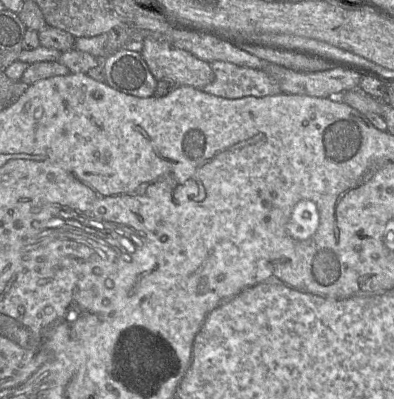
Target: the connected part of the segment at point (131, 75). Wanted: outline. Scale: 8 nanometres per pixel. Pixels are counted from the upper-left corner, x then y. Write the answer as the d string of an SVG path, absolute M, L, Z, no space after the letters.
M121 49L106 55L101 63L110 87L140 98L154 96L157 80L140 53Z

